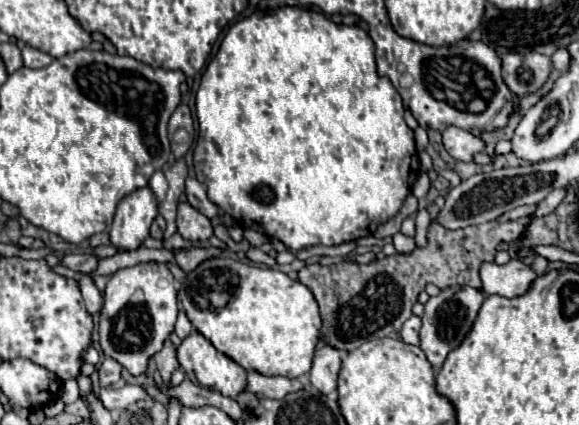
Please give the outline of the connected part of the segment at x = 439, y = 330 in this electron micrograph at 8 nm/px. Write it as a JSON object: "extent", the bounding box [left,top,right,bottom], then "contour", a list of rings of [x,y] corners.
{"extent":[420,286,484,370],"contour":[[[456,286],[456,288],[444,288],[438,296],[430,296],[430,300],[424,306],[422,316],[422,330],[420,330],[420,348],[426,352],[426,358],[430,364],[438,370],[442,362],[446,360],[446,354],[454,350],[462,342],[462,338],[470,332],[470,326],[474,324],[474,318],[484,302],[484,294],[470,286]]]}

